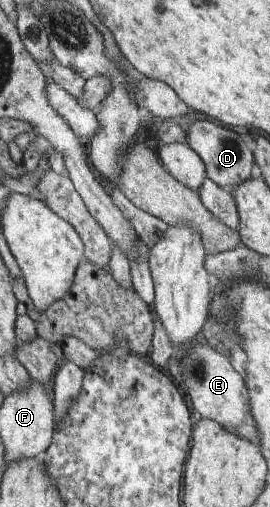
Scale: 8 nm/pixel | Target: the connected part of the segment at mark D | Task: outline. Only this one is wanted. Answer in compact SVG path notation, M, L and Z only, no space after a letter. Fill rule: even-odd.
M196 119L189 123L185 131L185 144L198 154L205 165L206 177L218 187L232 189L241 181L250 179L254 161L248 147L242 143L240 135L236 135L236 132L228 131L226 127L218 127L216 123L206 119Z

